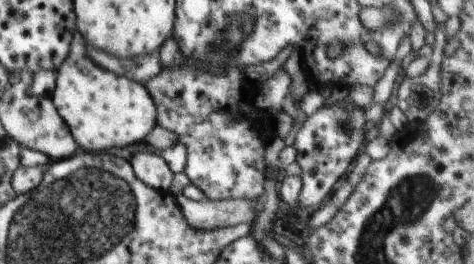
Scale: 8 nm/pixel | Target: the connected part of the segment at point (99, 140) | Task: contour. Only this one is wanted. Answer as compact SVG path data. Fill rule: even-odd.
M76 27L68 57L56 71L37 71L30 93L57 109L81 151L100 153L144 141L157 124L157 111L152 96L146 91L144 84L96 65L91 57L82 51L82 47L84 38L82 39Z

